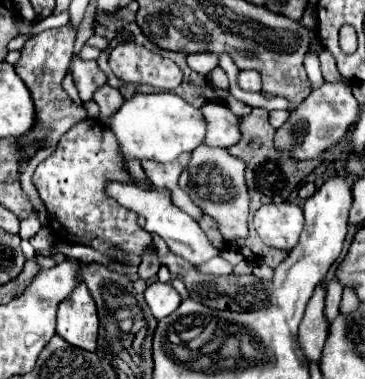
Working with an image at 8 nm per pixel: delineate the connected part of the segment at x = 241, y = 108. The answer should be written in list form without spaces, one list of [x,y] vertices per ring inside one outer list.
[[[229,96],[229,100],[227,100],[227,108],[229,108],[235,116],[239,116],[239,118],[243,118],[243,114],[249,114],[249,112],[251,112],[251,106],[249,106],[249,104],[245,104],[245,102],[241,102],[241,100],[235,100],[235,98],[231,98],[231,96]]]

